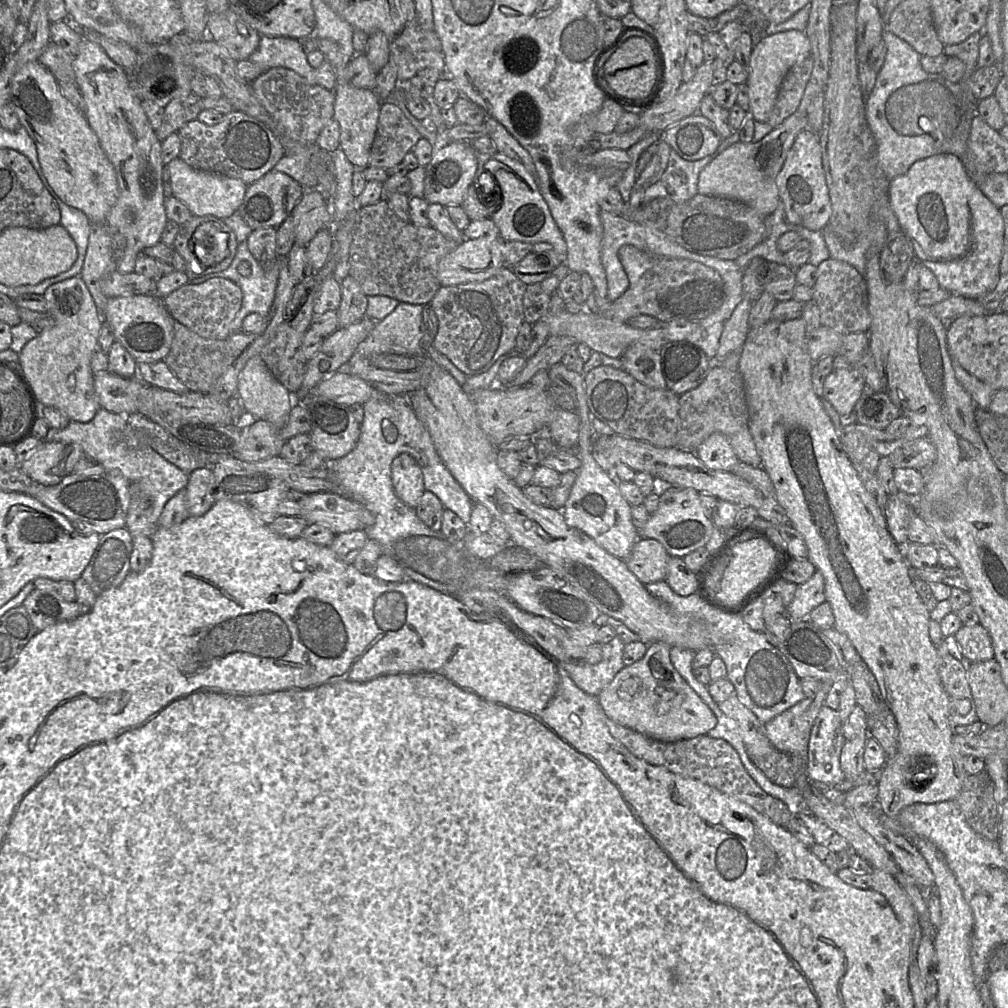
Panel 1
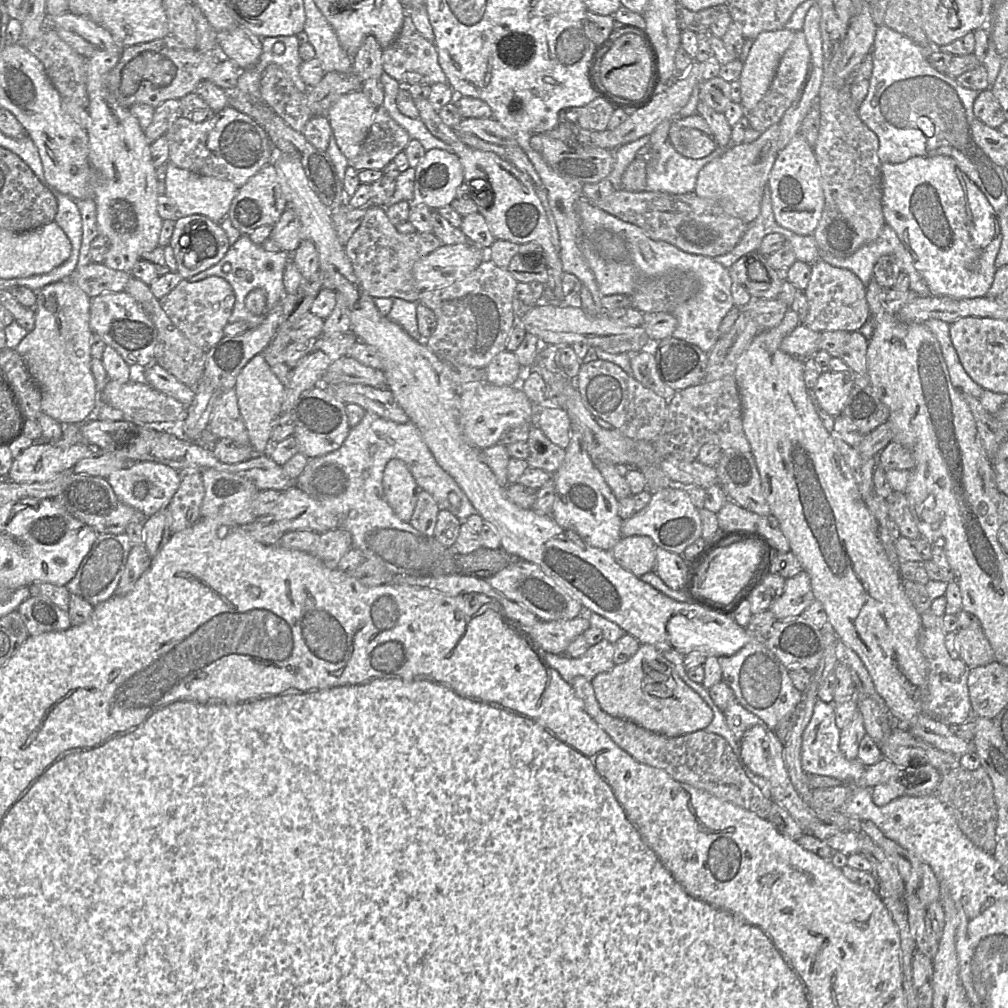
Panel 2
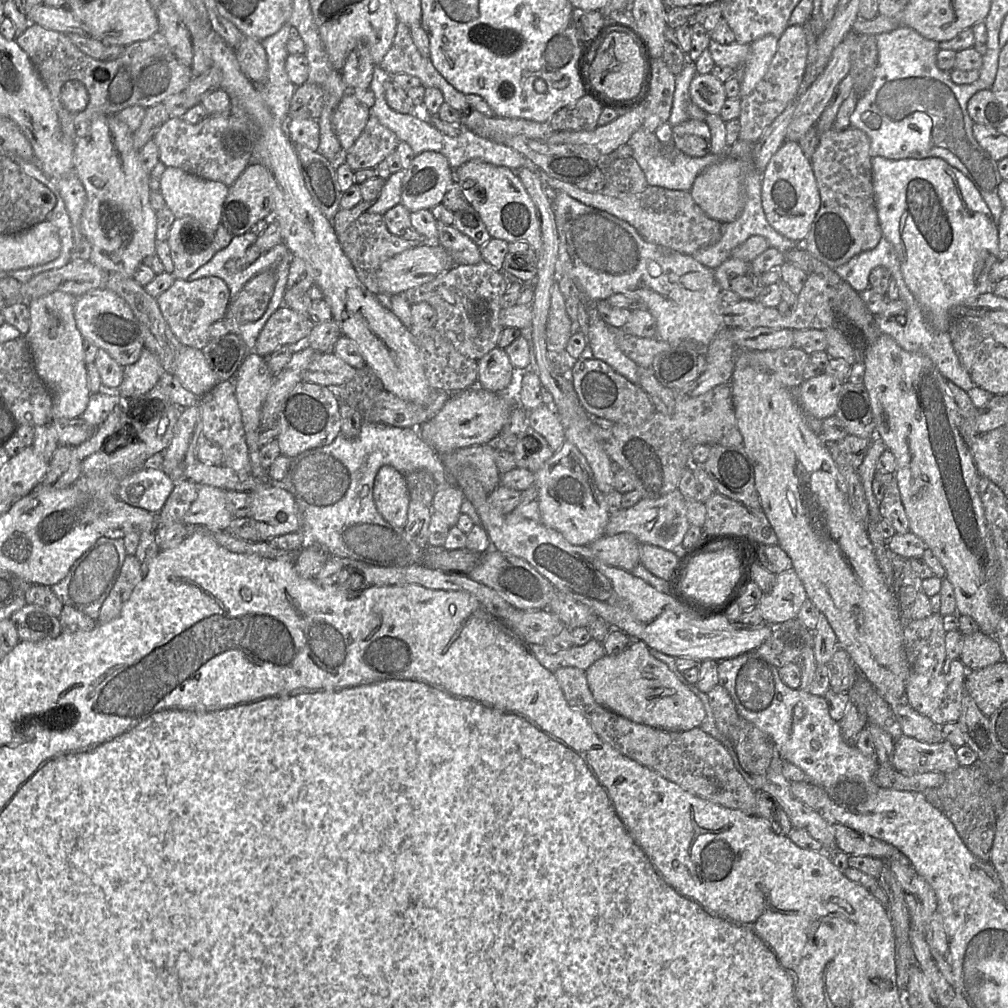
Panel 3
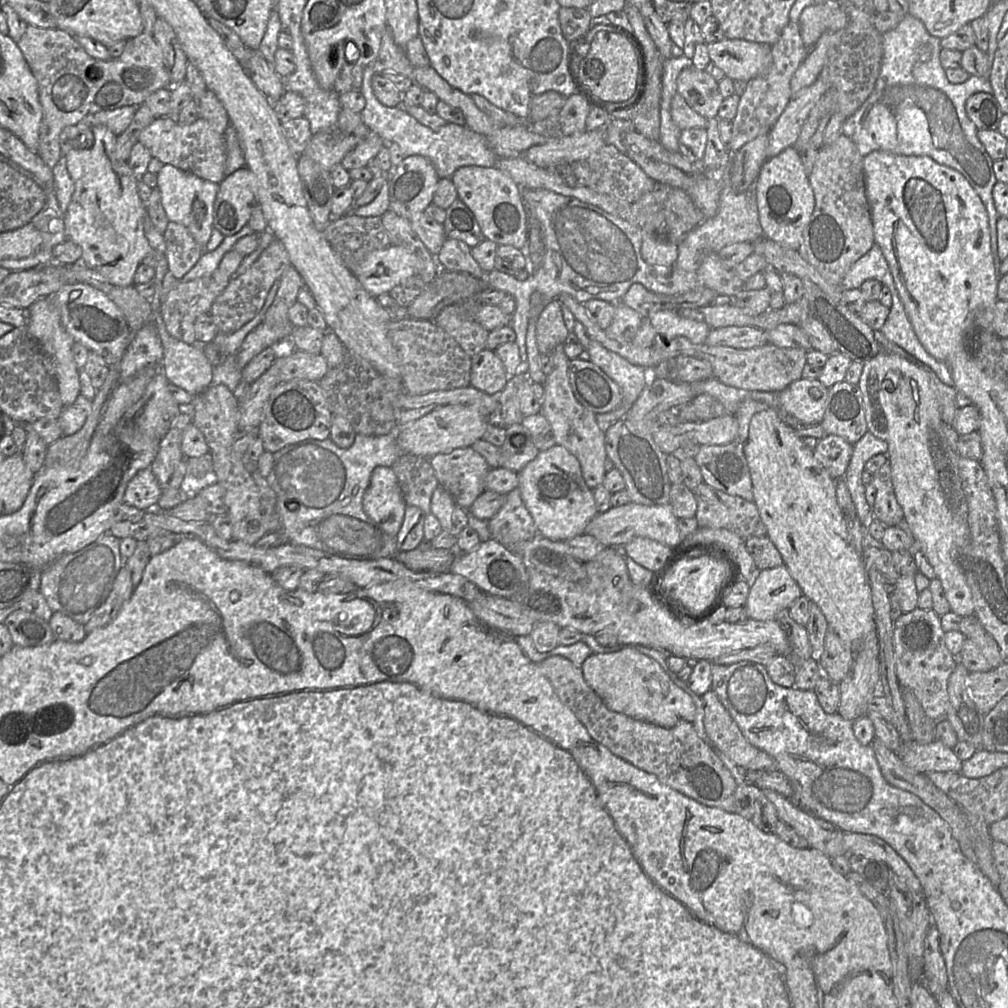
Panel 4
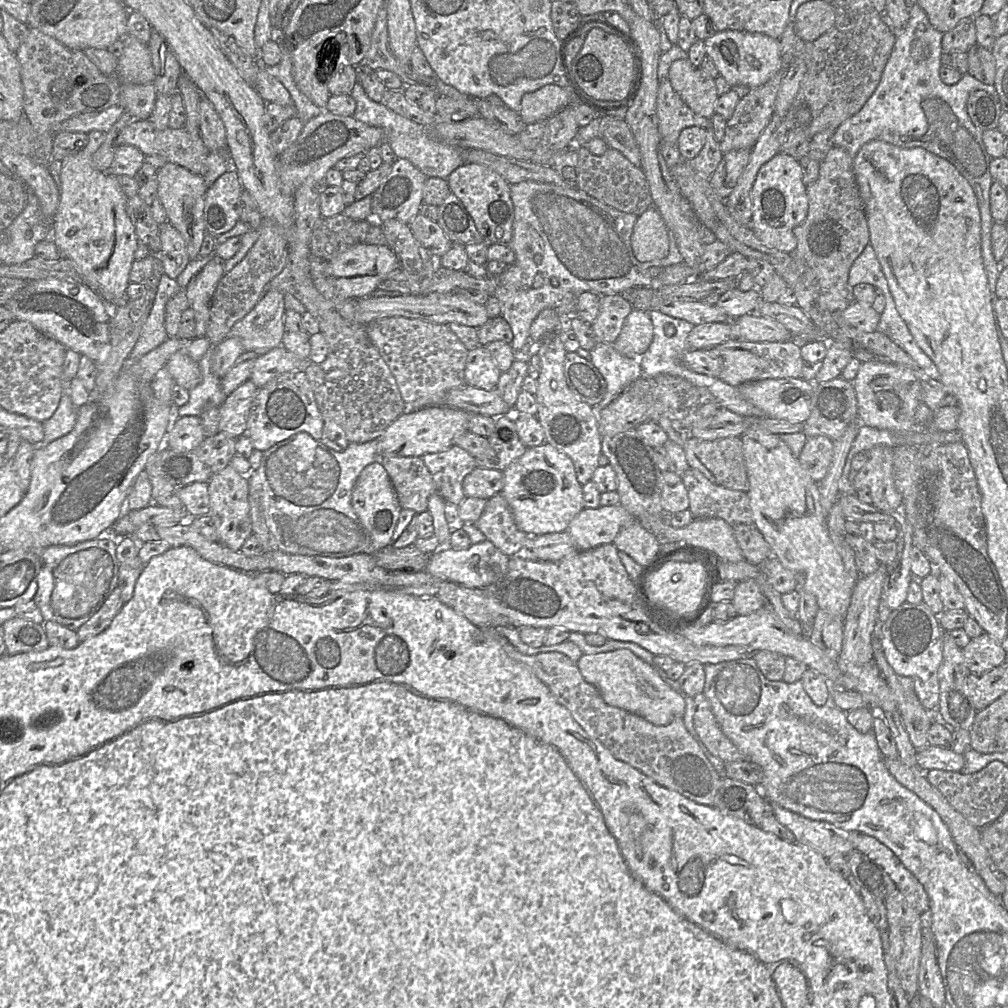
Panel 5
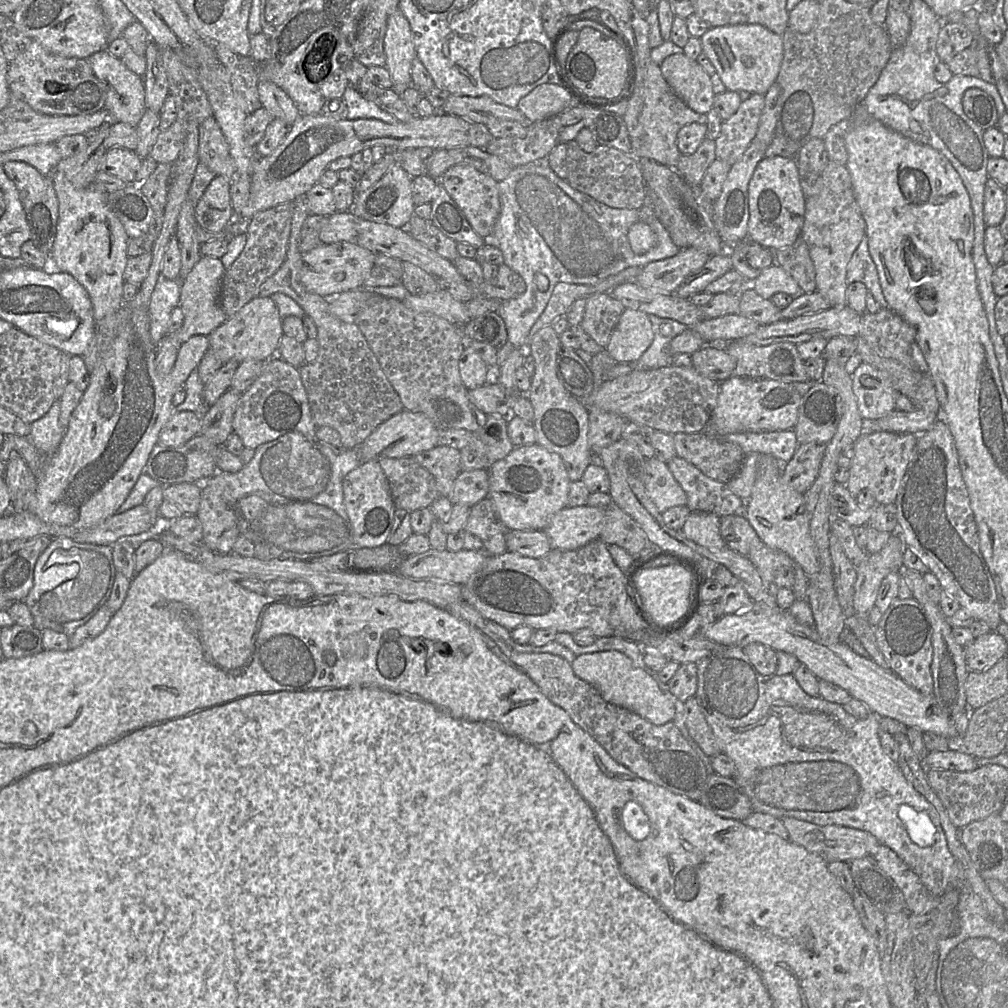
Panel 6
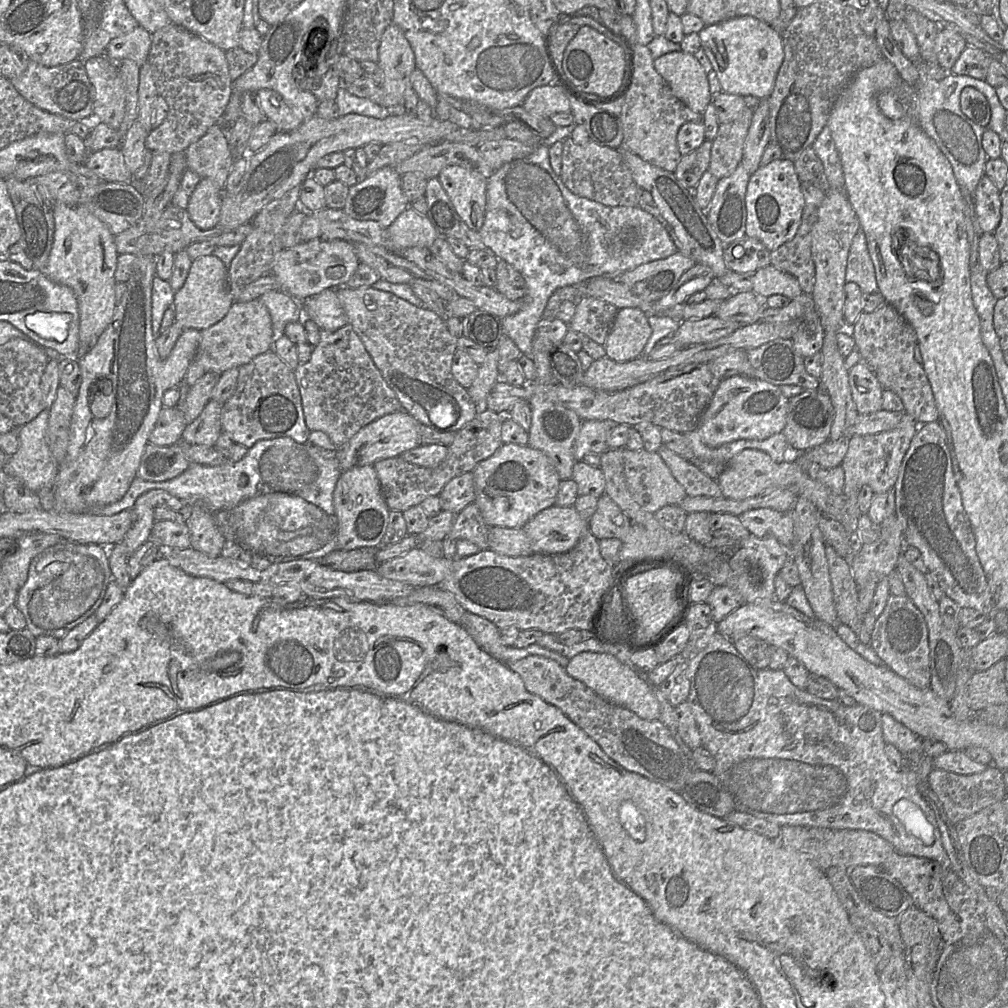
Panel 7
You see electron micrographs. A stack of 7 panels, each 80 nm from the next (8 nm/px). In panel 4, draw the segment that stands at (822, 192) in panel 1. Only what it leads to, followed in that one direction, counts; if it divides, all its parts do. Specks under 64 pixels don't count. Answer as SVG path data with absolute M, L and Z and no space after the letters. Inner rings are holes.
M787 147L766 160L755 181L755 195L759 221L765 237L781 246L798 250L803 231L815 207L815 198L800 154L794 147Z

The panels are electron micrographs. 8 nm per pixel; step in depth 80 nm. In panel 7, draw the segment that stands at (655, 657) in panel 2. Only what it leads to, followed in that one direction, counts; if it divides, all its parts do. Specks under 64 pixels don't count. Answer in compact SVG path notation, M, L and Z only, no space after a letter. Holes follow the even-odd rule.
M585 651L571 658L566 670L604 700L629 709L642 719L659 720L660 704L656 686L648 680L648 672L637 666L627 666L610 653Z

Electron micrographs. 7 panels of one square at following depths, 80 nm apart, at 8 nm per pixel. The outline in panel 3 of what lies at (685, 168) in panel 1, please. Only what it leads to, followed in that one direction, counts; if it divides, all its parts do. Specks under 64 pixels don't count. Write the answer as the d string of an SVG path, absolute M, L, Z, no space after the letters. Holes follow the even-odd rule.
M643 127L634 132L627 143L632 149L633 157L643 170L649 186L658 186L669 190L690 191L699 174L706 168L720 163L728 157L726 154L717 155L712 153L708 153L703 157L689 157L675 148L669 148L667 151L662 150L660 152L659 146L662 143L654 133L650 133Z

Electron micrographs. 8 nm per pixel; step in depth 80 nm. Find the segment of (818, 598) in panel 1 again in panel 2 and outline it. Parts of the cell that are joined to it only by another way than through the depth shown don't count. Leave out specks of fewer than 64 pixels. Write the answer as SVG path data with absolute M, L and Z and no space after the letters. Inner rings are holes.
M802 571L792 578L785 579L782 595L774 598L769 610L778 621L792 619L801 616L815 600L810 577L807 572Z

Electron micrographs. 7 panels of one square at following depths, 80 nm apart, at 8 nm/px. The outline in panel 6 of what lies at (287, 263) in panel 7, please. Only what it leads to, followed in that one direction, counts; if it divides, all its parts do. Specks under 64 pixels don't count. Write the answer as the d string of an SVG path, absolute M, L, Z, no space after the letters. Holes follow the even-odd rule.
M348 242L321 245L302 253L301 283L309 292L324 297L361 289L371 269L375 266L375 254L368 249Z

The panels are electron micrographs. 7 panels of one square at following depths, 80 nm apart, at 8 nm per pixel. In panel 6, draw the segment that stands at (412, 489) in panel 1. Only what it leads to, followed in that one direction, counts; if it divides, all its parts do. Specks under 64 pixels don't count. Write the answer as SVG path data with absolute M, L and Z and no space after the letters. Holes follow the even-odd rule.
M371 460L351 470L343 479L342 488L345 510L353 534L354 549L374 548L386 544L396 507L379 461Z

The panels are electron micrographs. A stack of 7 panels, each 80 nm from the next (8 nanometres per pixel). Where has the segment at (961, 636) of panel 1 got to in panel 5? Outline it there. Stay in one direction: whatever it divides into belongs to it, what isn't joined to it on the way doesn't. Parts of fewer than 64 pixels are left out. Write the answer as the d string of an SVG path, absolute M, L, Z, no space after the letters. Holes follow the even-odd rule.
M986 633L970 639L962 652L969 672L975 675L981 675L1006 661L1001 643Z

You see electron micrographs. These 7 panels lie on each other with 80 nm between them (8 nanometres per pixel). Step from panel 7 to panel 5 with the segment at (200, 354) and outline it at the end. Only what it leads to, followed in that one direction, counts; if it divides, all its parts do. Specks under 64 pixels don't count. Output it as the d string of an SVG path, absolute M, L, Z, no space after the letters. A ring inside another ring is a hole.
M277 290L266 291L254 308L233 325L226 338L240 338L247 352L258 355L280 347L286 332L284 296Z

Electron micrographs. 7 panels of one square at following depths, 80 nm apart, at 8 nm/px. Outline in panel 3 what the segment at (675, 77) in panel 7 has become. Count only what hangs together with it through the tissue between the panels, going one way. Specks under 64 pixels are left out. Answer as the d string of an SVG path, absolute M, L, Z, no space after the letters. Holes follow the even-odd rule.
M695 74L689 94L691 102L707 114L719 115L727 99L724 83L712 74Z

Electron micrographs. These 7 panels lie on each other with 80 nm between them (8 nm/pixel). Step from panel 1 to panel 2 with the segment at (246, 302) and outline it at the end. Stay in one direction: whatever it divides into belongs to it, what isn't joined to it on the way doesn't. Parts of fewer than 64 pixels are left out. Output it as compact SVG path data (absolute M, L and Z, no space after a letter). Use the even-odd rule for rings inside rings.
M242 235L230 246L225 256L215 265L194 275L187 280L196 282L210 276L218 276L225 279L232 287L235 295L235 303L228 319L230 323L246 322L250 329L259 326L273 309L273 307L286 295L283 284L284 271L292 253L281 250L270 252L264 249L263 244L257 245L252 242L249 235ZM243 271L245 276L238 274ZM261 288L265 291L267 302L263 312L259 315L252 314L245 306L245 298L254 289Z

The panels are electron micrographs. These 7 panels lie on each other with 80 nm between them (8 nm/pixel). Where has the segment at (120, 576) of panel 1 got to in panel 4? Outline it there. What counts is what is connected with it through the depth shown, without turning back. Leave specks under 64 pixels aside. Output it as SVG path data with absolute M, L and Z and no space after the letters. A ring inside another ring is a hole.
M104 534L83 549L64 554L44 568L39 591L53 612L61 612L85 625L108 597L124 563L120 554L120 539Z

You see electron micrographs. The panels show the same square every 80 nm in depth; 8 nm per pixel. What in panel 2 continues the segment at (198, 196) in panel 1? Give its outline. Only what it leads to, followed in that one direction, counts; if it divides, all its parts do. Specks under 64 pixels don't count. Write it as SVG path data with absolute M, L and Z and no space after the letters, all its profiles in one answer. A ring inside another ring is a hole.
M167 163L164 182L166 188L165 196L175 202L182 217L198 214L206 216L217 223L227 218L231 202L239 188L229 180L196 174L179 168L172 163Z

